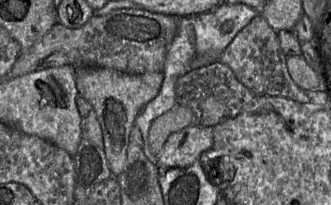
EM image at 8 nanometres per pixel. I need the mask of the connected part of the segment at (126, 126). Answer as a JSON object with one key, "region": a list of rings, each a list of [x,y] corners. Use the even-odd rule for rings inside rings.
{"region":[[[77,67],[75,77],[79,95],[90,102],[96,112],[103,134],[103,150],[112,175],[117,177],[126,163],[130,133],[136,116],[149,101],[158,95],[164,80],[164,73],[161,71],[130,74],[110,68]]]}

